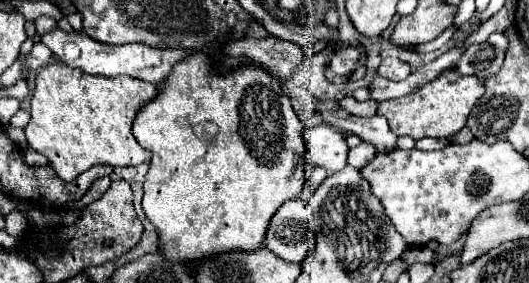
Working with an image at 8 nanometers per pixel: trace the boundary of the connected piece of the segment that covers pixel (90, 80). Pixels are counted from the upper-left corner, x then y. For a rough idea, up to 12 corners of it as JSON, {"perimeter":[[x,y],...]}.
{"perimeter":[[54,61],[28,145],[62,181],[150,161],[132,135],[158,87]]}

